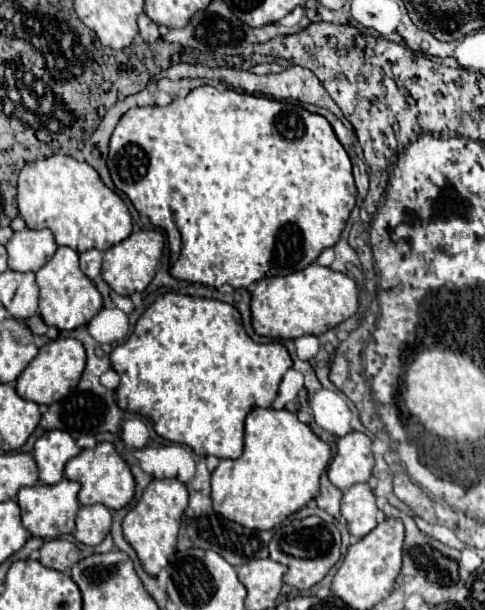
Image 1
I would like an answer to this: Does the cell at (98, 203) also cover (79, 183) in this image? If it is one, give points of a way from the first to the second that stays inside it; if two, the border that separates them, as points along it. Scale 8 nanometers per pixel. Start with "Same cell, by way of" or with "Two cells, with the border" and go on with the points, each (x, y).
Same cell, by way of (90, 192)

